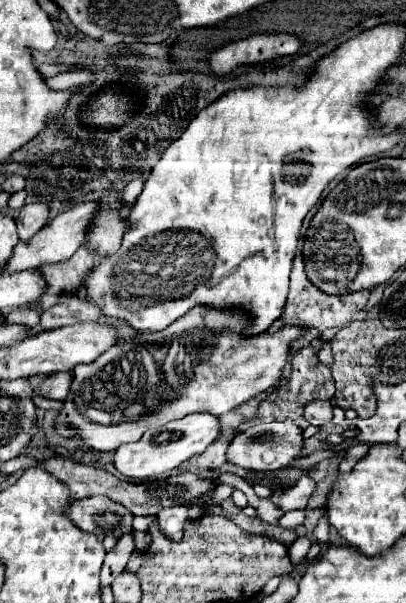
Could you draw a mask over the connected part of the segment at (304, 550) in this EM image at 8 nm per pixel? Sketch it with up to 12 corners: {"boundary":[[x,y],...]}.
{"boundary":[[298,537],[290,545],[290,559],[304,561],[311,546],[306,537]]}

